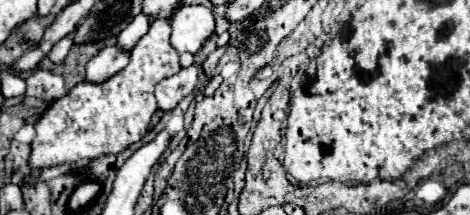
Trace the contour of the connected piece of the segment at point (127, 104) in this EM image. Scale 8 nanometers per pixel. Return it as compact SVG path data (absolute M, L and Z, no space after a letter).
M156 16L150 24L150 30L146 36L138 40L138 44L130 52L130 62L124 70L114 74L112 78L96 84L96 82L80 82L76 84L66 96L54 100L40 122L34 126L36 128L36 138L32 142L32 154L30 154L30 166L32 168L48 168L64 162L74 162L80 158L98 158L104 154L118 154L126 150L130 144L138 142L146 132L152 114L158 110L156 98L154 98L154 88L160 80L174 76L180 72L178 64L178 52L170 44L170 24L164 16Z

